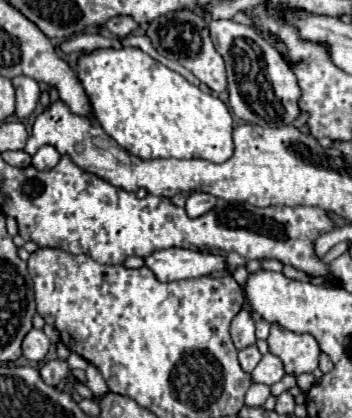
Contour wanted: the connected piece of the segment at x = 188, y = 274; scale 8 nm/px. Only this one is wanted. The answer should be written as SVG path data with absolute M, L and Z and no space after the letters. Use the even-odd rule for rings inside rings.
M166 248L150 254L146 266L156 274L160 282L200 278L214 272L228 272L226 258L218 254L204 254L200 250Z

